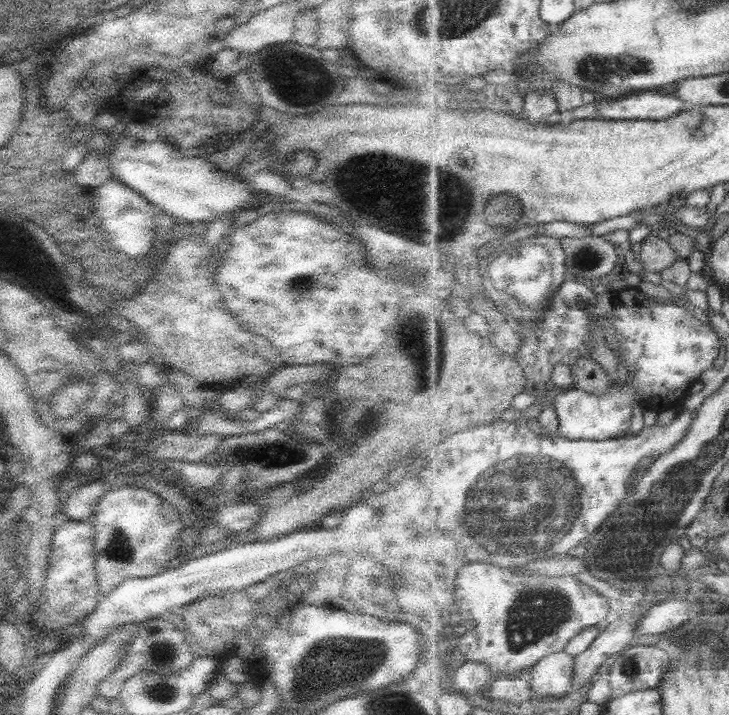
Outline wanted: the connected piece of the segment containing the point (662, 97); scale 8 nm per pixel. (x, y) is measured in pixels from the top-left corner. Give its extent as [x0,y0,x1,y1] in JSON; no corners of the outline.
[596,91,687,120]

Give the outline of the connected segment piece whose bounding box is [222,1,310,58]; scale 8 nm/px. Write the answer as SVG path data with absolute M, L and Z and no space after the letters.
M293 1L255 14L246 24L235 26L222 43L223 48L238 50L250 58L262 48L285 44L293 38L296 17L305 10L310 9Z

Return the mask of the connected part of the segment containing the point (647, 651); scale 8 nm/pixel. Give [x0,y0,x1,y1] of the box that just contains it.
[612,644,672,698]

